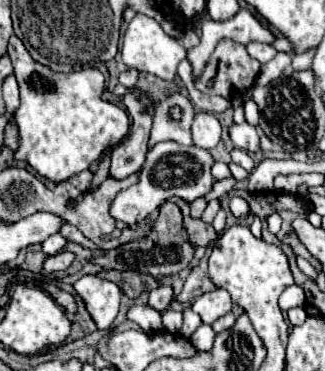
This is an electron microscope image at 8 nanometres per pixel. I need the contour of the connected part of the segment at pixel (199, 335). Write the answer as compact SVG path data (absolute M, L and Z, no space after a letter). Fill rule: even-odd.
M201 324L193 334L191 334L191 344L197 348L197 350L211 350L213 346L213 338L215 338L215 332L209 324Z

